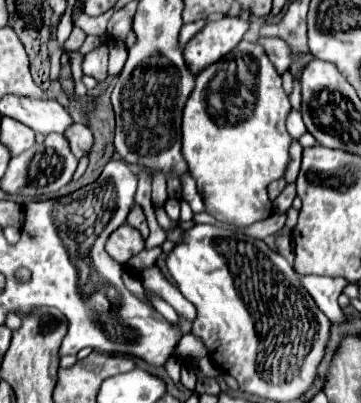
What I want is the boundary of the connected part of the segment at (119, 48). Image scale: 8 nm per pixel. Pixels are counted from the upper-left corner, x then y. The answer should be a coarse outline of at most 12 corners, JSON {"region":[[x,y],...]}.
{"region":[[124,42],[108,44],[108,74],[118,75],[127,60]]}

